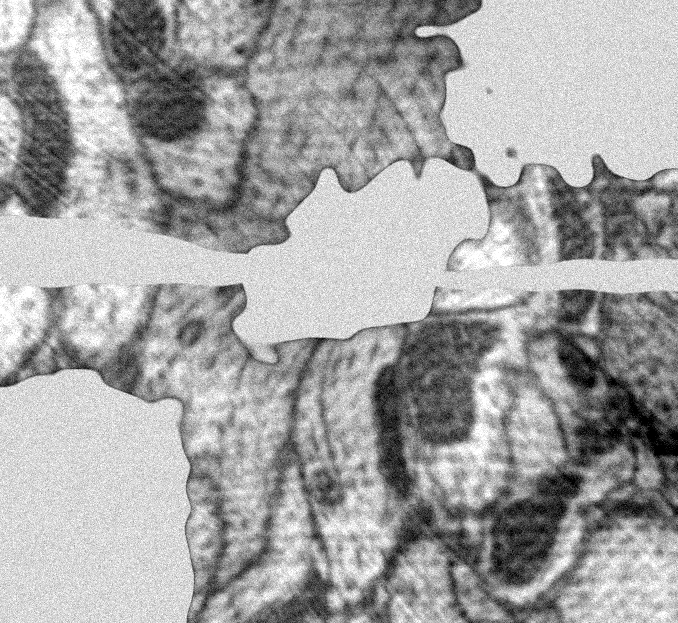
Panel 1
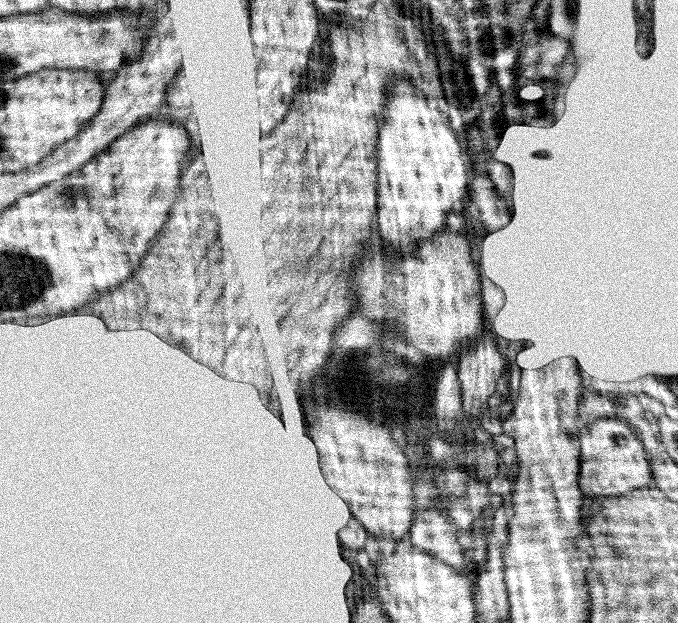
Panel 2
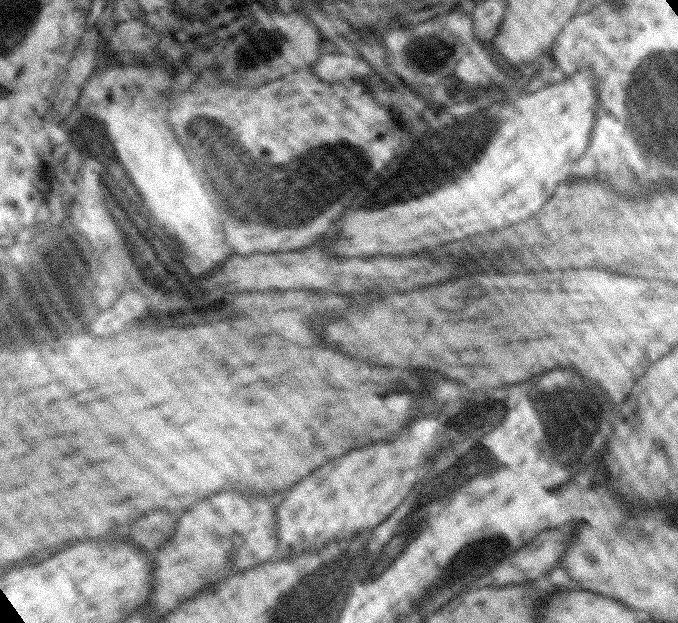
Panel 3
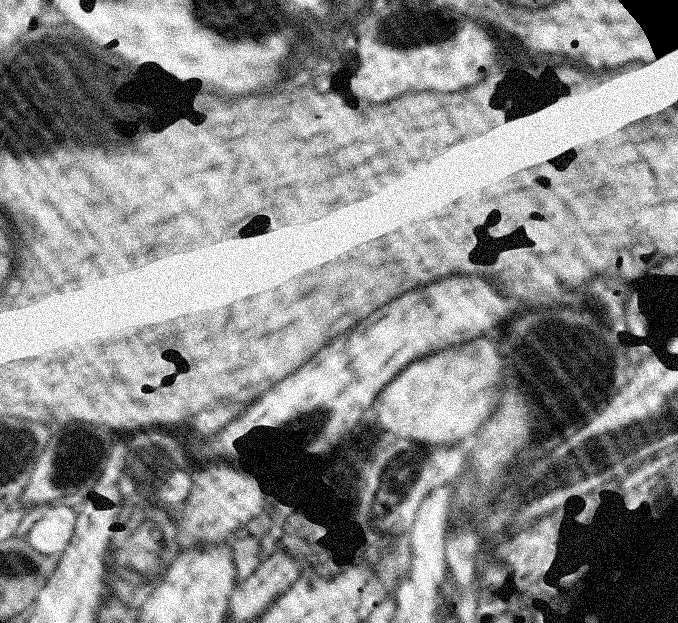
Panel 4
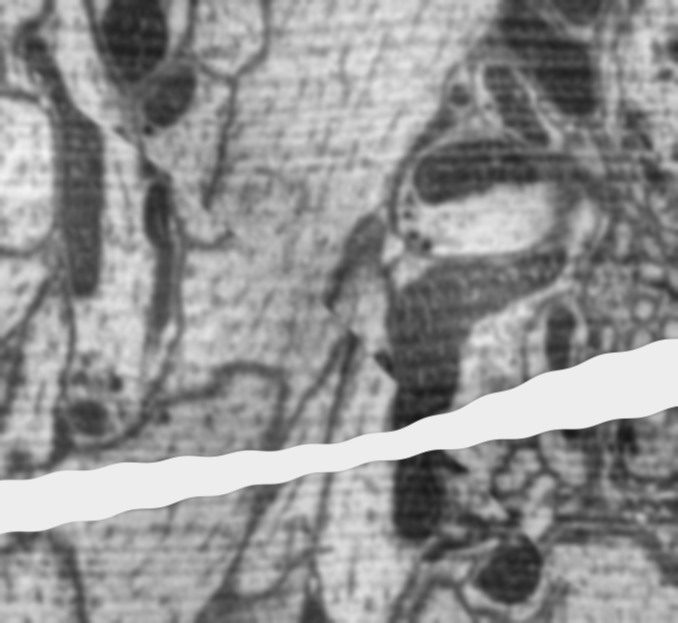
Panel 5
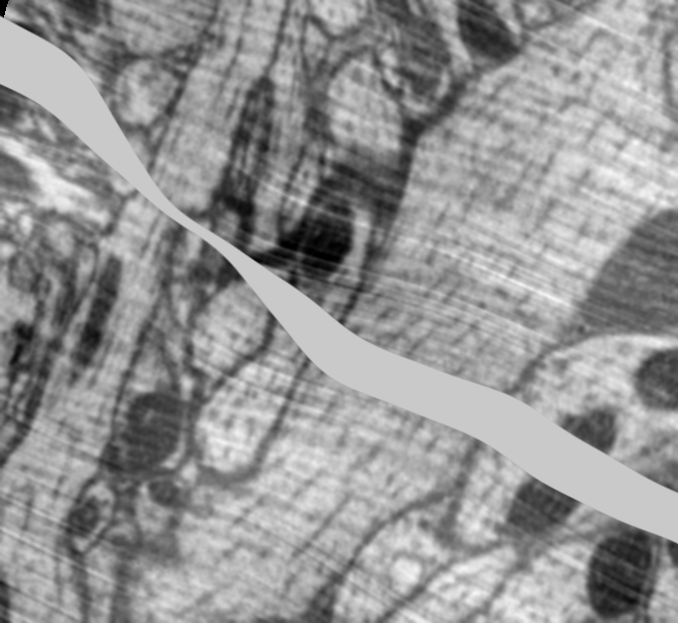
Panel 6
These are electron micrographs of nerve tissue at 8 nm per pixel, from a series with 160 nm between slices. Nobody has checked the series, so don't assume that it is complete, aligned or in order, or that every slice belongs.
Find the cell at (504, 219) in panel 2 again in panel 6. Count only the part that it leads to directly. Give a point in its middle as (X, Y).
(173, 342)

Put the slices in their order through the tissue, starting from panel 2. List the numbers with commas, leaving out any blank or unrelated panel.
2, 6, 4, 1, 5, 3

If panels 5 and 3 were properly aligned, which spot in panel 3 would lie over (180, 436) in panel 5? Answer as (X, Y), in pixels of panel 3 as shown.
(534, 348)

